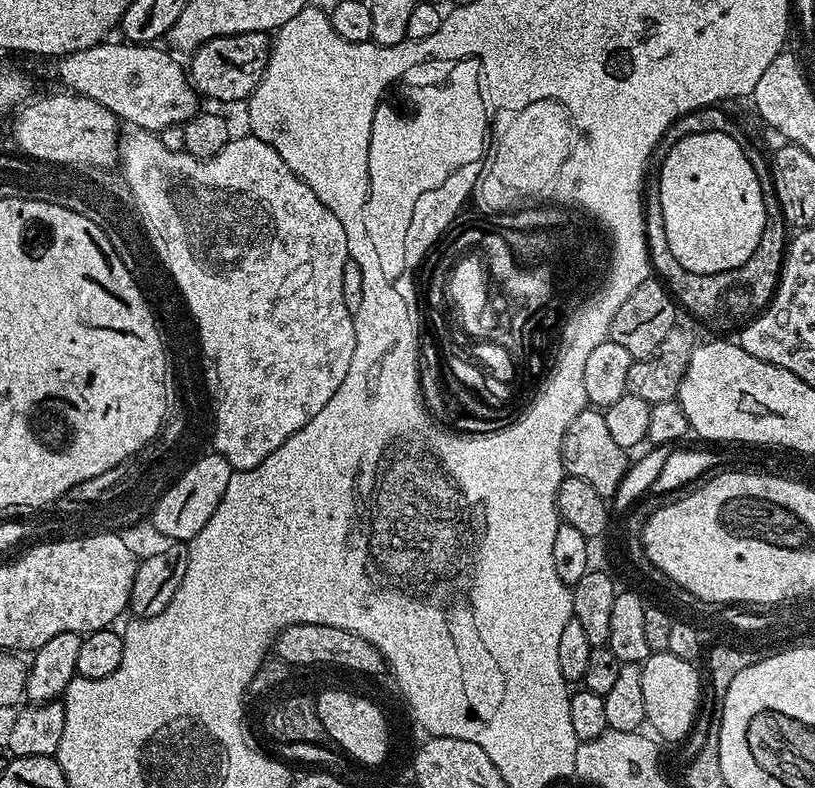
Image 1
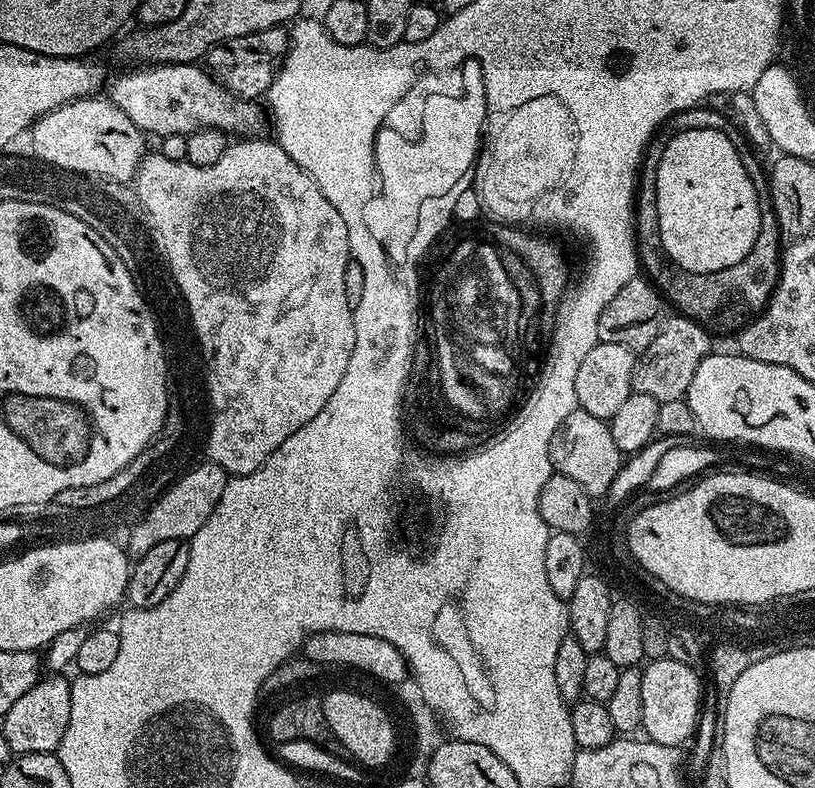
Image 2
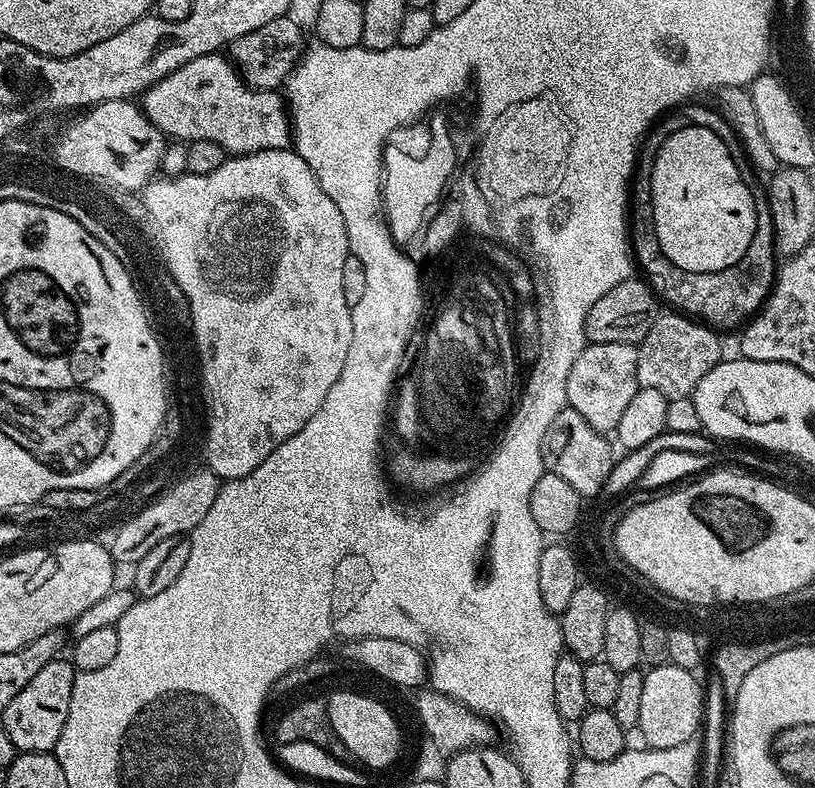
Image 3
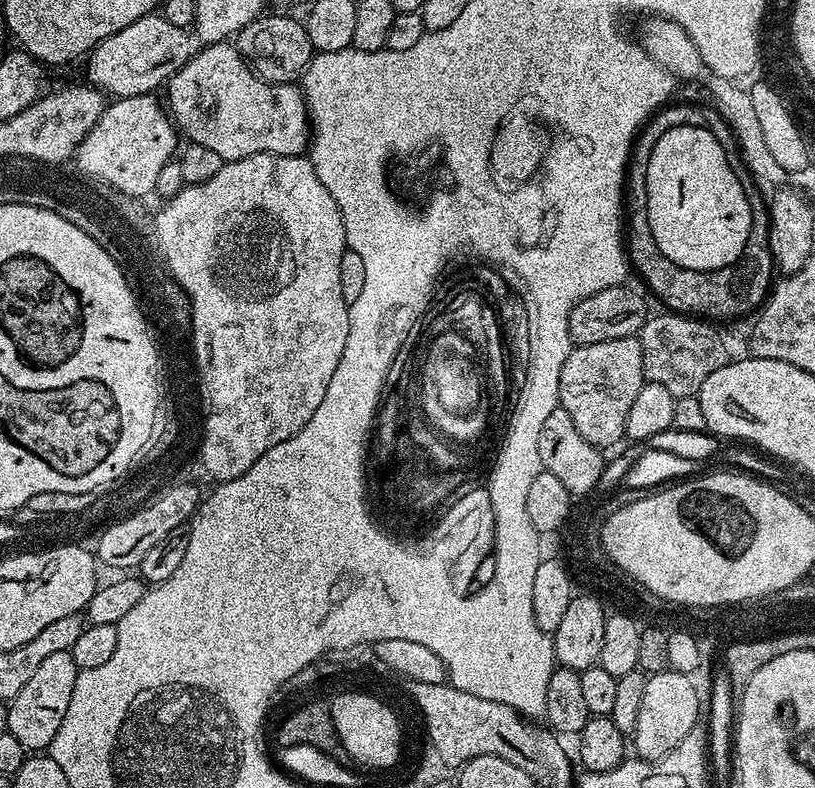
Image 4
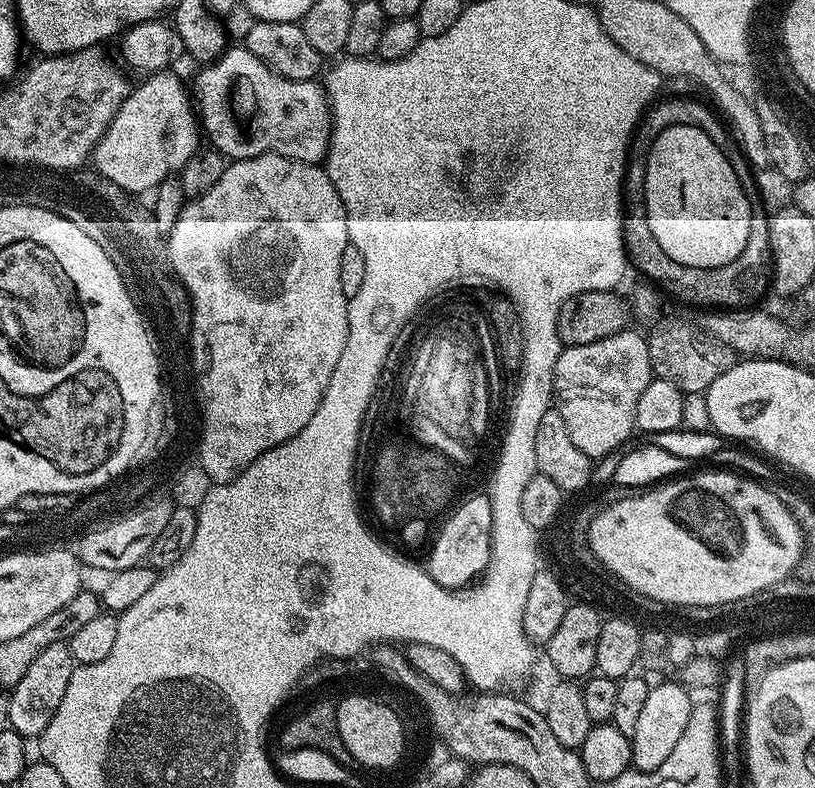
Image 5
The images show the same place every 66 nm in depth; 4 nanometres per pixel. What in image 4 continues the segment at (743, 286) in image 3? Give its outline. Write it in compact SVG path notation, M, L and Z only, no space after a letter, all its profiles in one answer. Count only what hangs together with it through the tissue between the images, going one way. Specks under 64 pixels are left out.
M675 104L659 109L656 115L641 128L636 143L632 146L632 155L626 173L626 255L628 263L634 269L634 272L637 272L648 283L649 290L664 303L663 307L677 314L695 314L697 317L717 322L716 320L732 320L735 316L746 315L747 312L753 311L752 313L755 313L768 299L770 289L774 284L774 279L772 280L774 261L768 245L768 217L770 212L766 207L765 197L764 200L760 196L753 195L751 197L752 232L748 235L748 244L740 255L740 259L730 266L718 268L714 272L695 272L686 266L678 266L678 262L670 262L670 258L666 258L662 254L662 250L658 250L658 242L654 242L654 234L650 230L650 222L648 221L648 195L646 194L646 166L650 162L650 154L654 154L654 142L658 142L658 138L662 138L662 134L666 134L666 130L672 128L672 120L701 120L704 125L707 125L709 117L707 111L695 108L692 104Z

